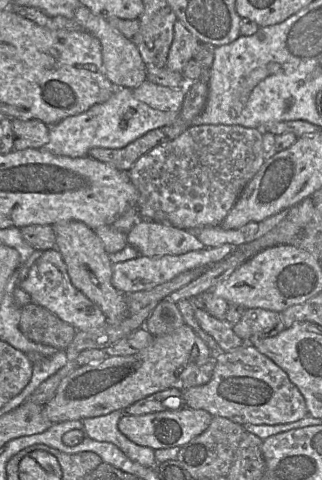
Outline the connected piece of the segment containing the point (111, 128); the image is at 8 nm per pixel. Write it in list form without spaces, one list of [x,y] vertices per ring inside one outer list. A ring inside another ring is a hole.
[[[116,87],[112,96],[107,101],[95,104],[83,113],[69,116],[61,120],[60,122],[50,126],[49,142],[42,148],[45,148],[56,155],[68,156],[72,158],[88,156],[89,151],[96,147],[119,149],[125,147],[126,145],[133,142],[150,130],[171,125],[176,121],[178,116],[179,111],[162,111],[154,109],[146,103],[137,100],[133,96],[131,88]],[[125,105],[130,105],[131,108],[134,109],[133,114],[131,111],[127,112],[126,121],[123,108],[123,106]]]

